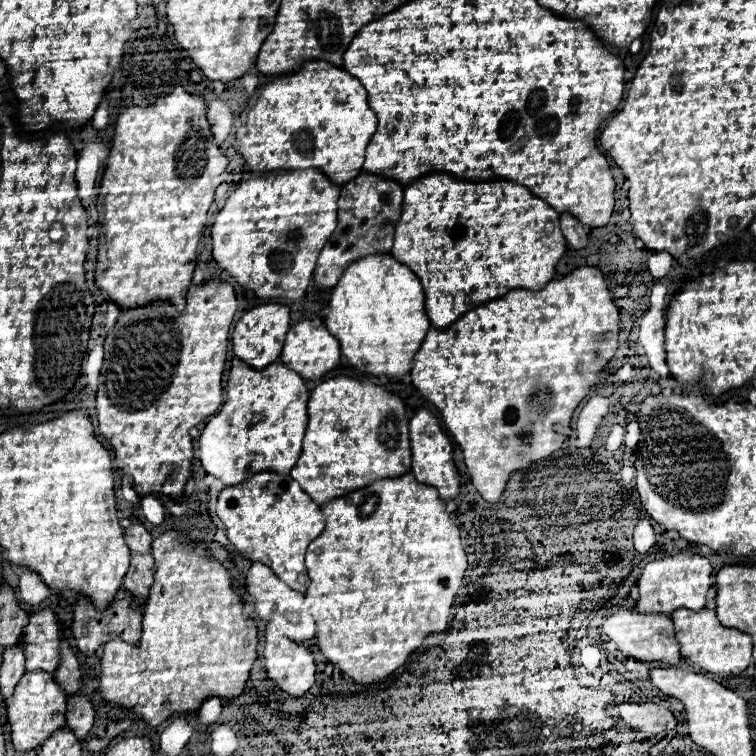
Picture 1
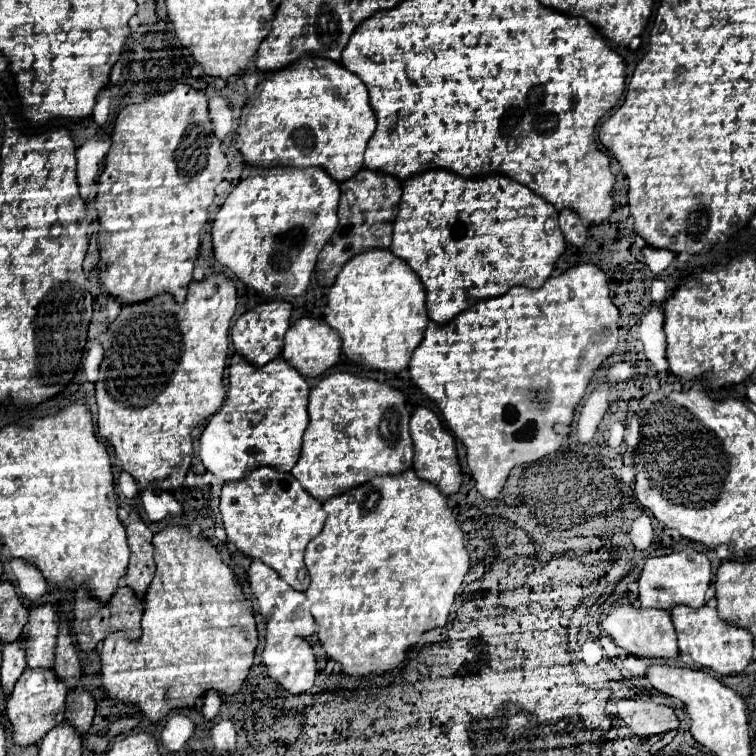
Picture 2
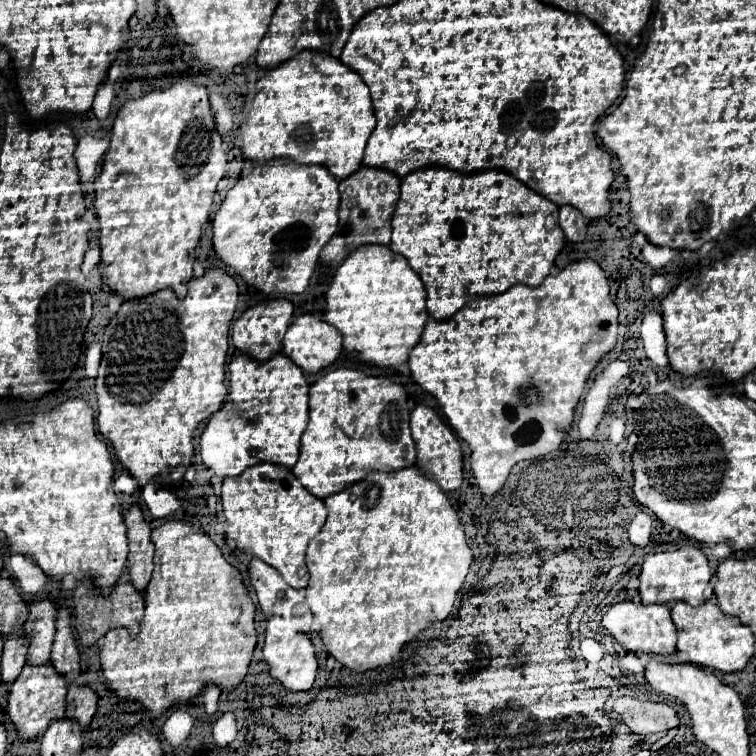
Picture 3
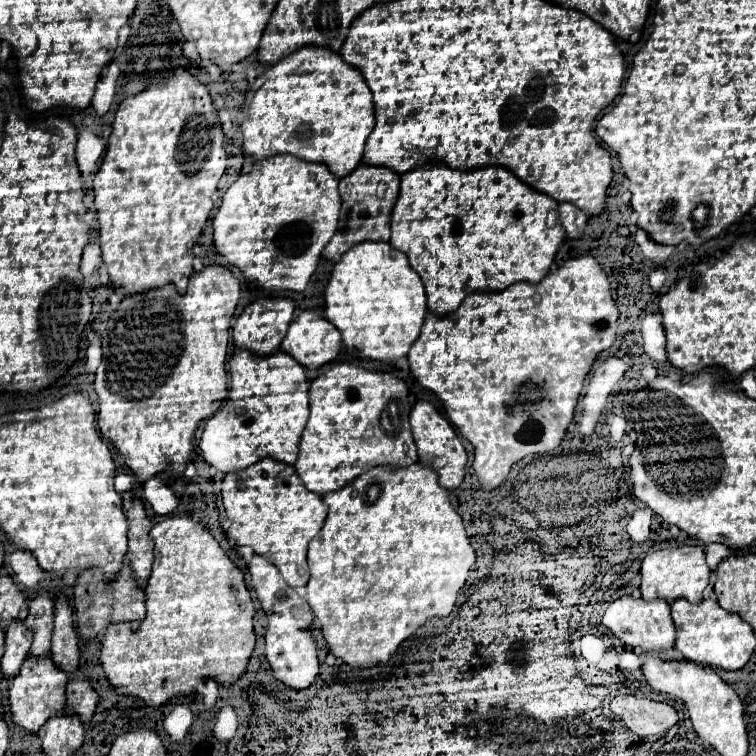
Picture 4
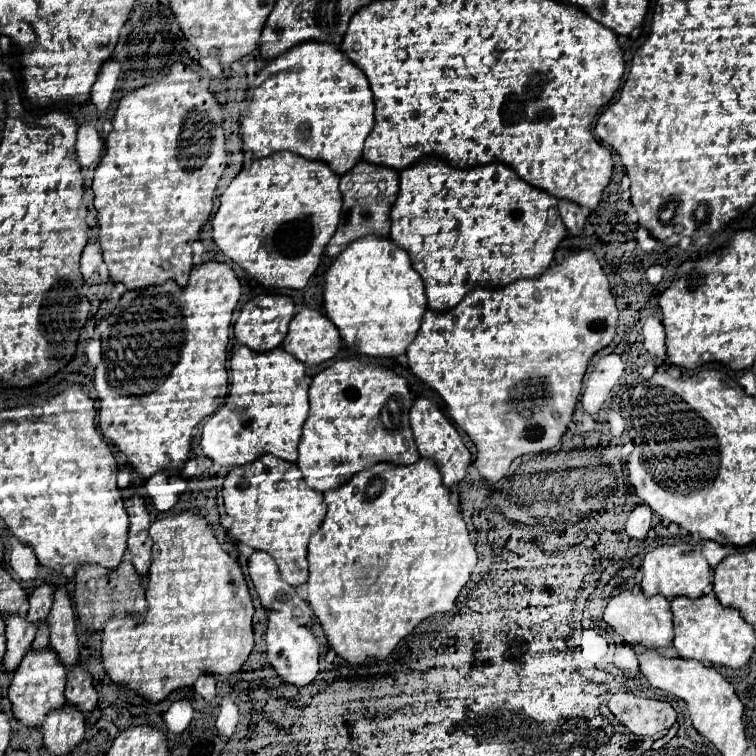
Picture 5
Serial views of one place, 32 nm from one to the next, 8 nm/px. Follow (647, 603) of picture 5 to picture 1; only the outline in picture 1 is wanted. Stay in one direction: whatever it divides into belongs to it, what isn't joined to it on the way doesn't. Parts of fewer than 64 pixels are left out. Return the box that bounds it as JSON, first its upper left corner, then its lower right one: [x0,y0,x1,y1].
[602,608,680,664]

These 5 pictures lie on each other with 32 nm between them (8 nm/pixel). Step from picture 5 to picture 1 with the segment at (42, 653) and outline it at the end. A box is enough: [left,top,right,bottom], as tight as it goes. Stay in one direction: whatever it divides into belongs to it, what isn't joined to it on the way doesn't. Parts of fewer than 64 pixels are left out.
[8,670,66,750]

